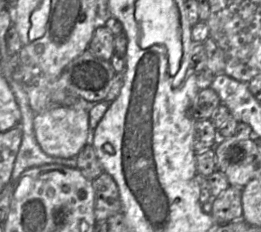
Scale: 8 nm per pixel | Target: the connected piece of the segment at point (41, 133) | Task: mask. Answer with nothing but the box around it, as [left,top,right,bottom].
[35,106,89,157]

